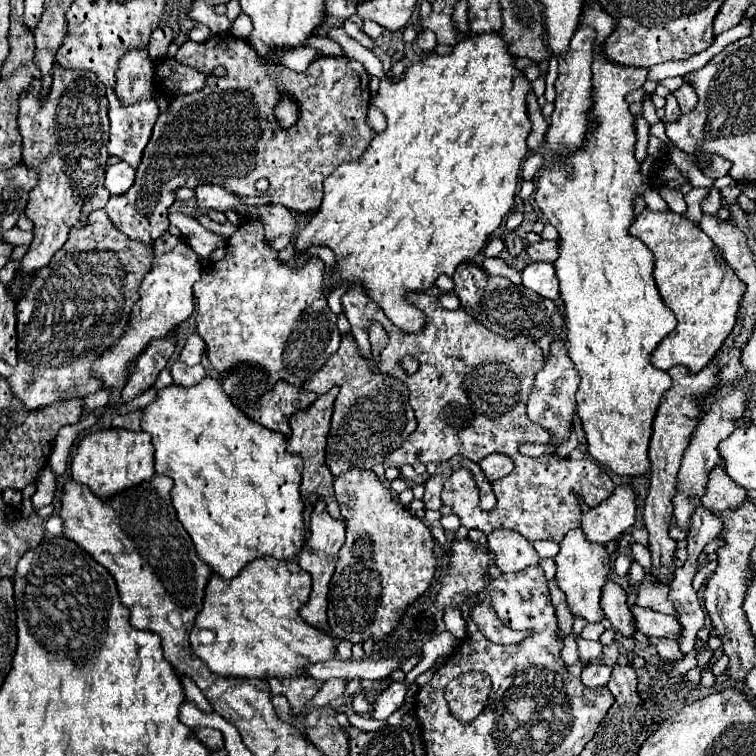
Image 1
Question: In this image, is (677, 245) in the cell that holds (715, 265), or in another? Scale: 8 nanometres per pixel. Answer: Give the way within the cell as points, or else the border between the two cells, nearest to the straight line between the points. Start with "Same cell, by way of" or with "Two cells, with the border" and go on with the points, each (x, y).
Same cell, by way of (710, 257)

